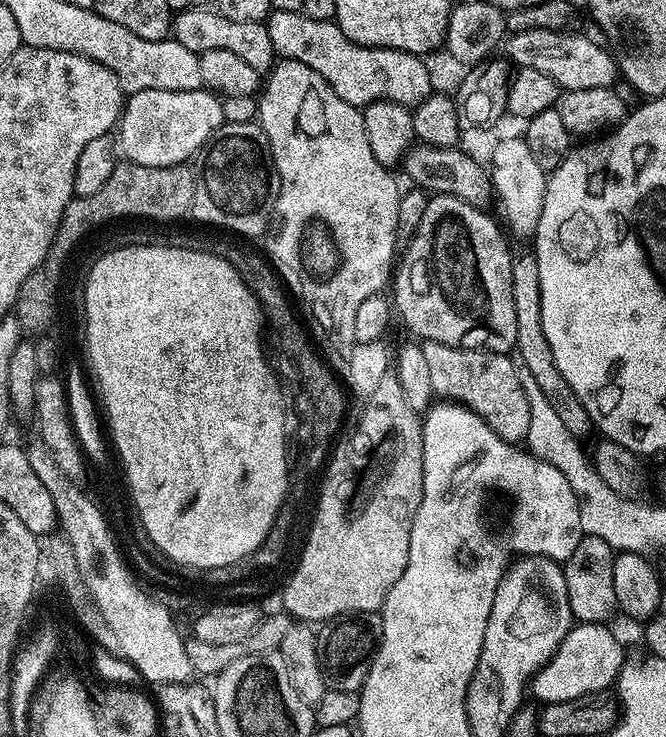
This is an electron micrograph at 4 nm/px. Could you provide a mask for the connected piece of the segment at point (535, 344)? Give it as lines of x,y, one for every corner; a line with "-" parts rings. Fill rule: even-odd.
517,255
512,261
512,294
514,296
514,318
518,318
518,338
516,339
515,355
519,363
530,370
534,382
542,386
546,398
550,398
550,406
566,426
570,434
584,438
592,428
592,419
586,414
586,408
570,390
570,386
562,374
558,374
558,366
554,366
554,356
550,354
550,344
546,342
546,334
542,334
542,292
538,286
538,262
535,255

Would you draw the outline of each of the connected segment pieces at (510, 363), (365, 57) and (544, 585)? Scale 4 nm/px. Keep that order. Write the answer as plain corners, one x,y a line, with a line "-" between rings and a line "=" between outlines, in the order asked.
429,340
423,341
420,349
423,357
426,358
430,386
437,397
462,404
474,414
478,414
478,418
482,418
486,422
486,426
490,426
490,430
494,430
494,434
498,434
498,438
515,445
519,445
523,441
526,429
530,426
530,406
526,402
522,382
518,382
517,361
511,355
503,352
486,352
482,348
455,348
=
273,11
266,23
277,57
297,60
302,62
302,66
310,66
310,70
318,70
334,94
356,108
363,109
365,104
372,104
375,100
415,106
434,91
432,76
421,57
402,50
371,48
354,42
346,38
340,25
332,20
315,20
302,18
302,14
=
526,556
517,559
500,577
500,585
492,599
492,609
488,615
488,625
484,631
484,641
480,651
479,675
496,675
498,696
516,696
516,688
526,688
530,677
539,672
556,653
556,648
574,627
570,598
566,594
564,569
548,556

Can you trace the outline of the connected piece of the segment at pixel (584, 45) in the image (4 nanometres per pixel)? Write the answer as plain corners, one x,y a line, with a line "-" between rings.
528,30
513,33
507,37
505,55
507,59
517,67
539,70
550,78
554,78
557,85
565,91
574,89
598,89
613,87
619,79
619,65
613,53
590,37
575,32
556,32
548,30

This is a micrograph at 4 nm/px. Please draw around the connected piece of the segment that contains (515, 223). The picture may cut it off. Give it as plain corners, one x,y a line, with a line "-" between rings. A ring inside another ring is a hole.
509,134
499,139
490,163
492,188
498,204
504,207
504,220
507,231
516,236
535,237
538,218
542,218
542,202
546,198
548,176
538,166
530,146
519,135

